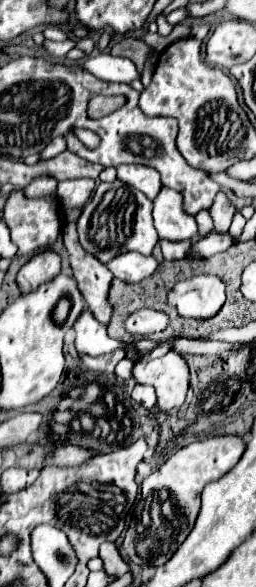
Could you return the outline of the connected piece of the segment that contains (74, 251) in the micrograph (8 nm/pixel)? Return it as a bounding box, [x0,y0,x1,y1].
[63,222,111,324]

